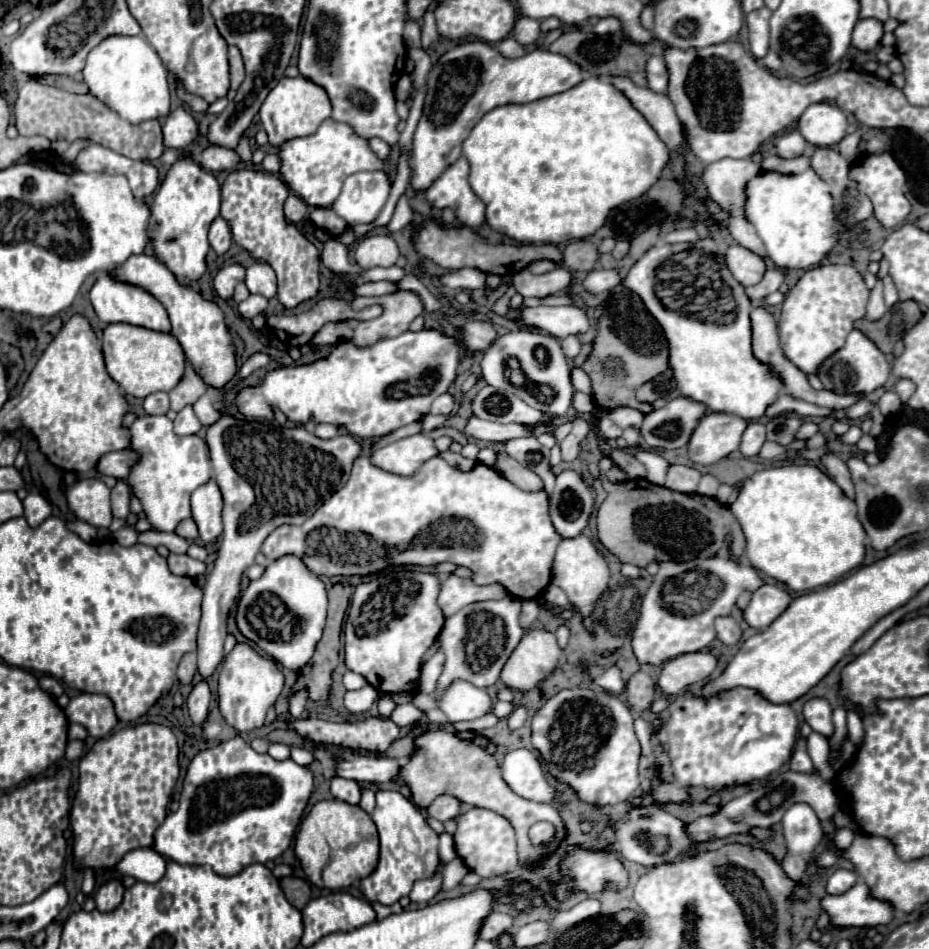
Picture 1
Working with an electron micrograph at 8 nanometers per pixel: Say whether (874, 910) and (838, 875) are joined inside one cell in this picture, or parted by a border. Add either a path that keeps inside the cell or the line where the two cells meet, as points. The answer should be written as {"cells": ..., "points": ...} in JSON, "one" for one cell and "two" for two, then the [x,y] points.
{"cells":"two","points":[[826,893],[834,895],[844,894],[855,885],[858,877]]}

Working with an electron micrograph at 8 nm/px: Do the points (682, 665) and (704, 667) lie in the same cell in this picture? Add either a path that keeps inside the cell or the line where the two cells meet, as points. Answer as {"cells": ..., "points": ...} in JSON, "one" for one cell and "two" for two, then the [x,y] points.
{"cells":"one","points":[[693,669]]}

